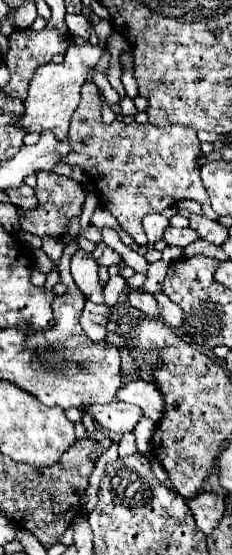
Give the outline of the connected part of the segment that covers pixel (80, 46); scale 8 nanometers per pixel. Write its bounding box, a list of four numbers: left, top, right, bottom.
[18,36,104,140]

